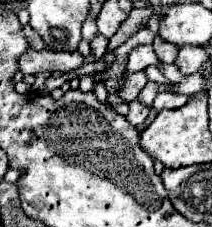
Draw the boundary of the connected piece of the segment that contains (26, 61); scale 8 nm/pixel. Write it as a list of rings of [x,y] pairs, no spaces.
[[[27,49],[23,55],[19,55],[17,59],[19,63],[19,71],[23,75],[37,75],[37,73],[45,73],[45,71],[71,71],[83,65],[83,55],[81,53],[57,53],[57,51],[35,51],[35,49]]]

